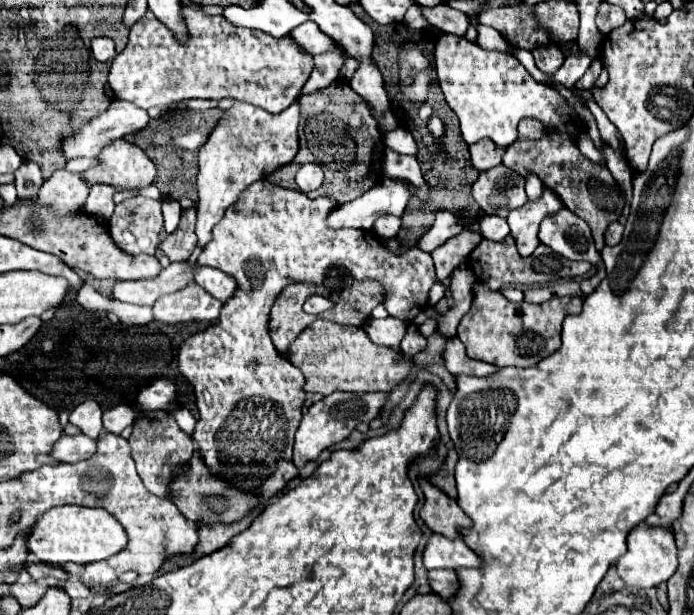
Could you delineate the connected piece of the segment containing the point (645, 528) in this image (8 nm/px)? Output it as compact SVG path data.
M635 525L627 535L627 553L617 561L619 577L639 589L649 589L665 583L677 569L677 547L673 539L673 531L667 527L651 527L651 525Z

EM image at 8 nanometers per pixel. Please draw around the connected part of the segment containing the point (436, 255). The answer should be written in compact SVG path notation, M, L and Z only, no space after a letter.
M463 231L461 235L449 239L445 245L437 247L431 257L435 261L435 269L437 269L437 279L445 281L453 269L463 263L467 259L467 255L471 255L473 247L477 247L481 243L481 235Z

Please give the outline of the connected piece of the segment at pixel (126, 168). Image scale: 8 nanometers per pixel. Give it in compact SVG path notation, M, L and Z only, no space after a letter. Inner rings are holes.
M115 139L103 147L101 155L97 155L97 161L99 163L95 167L89 167L81 173L89 187L103 183L115 187L115 191L125 191L141 189L153 183L155 165L151 159L137 145L123 139Z

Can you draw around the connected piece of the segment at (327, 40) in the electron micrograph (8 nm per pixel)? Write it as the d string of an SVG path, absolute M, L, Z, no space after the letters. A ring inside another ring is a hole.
M309 20L299 25L299 27L295 27L289 35L291 35L299 45L303 45L311 55L326 53L327 51L336 51L345 56L345 51L341 45L335 43L333 39L325 35L313 21Z

